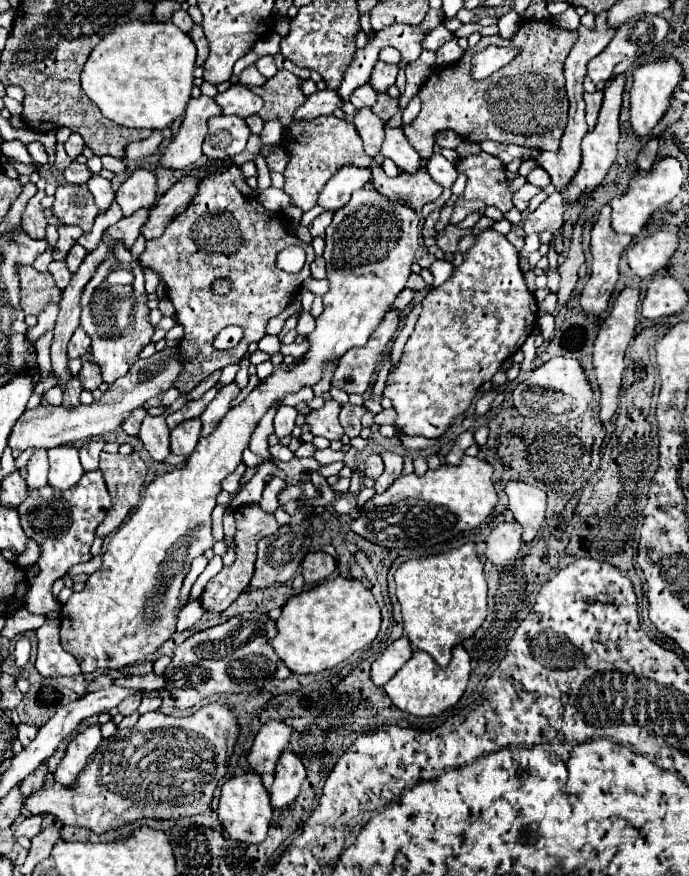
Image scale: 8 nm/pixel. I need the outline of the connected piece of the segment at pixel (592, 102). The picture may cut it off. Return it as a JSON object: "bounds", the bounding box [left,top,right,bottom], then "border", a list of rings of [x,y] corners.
{"bounds":[585,91,603,131],"border":[[[601,91],[585,93],[585,103],[587,103],[587,125],[589,125],[589,131],[591,131],[595,127],[595,121],[597,121],[601,103],[603,103],[603,93]]]}

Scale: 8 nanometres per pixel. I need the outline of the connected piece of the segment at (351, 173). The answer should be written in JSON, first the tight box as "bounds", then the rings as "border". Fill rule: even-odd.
{"bounds":[319,165,371,209],"border":[[[343,165],[337,169],[337,173],[325,183],[323,191],[319,193],[319,205],[323,209],[341,209],[341,205],[349,203],[351,193],[359,187],[365,187],[369,183],[371,173],[369,167],[357,167],[357,165]]]}

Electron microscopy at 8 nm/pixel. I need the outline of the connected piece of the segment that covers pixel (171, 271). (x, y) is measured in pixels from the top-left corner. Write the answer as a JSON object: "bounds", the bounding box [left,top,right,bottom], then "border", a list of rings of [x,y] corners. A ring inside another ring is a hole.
{"bounds":[139,167,315,393],"border":[[[231,167],[205,179],[185,213],[175,217],[161,237],[147,241],[147,247],[139,257],[141,265],[153,269],[169,287],[167,297],[173,301],[177,321],[185,329],[179,343],[179,361],[183,369],[173,383],[181,393],[189,393],[211,373],[231,363],[239,363],[247,345],[263,339],[267,321],[289,305],[303,279],[311,275],[309,265],[315,259],[313,247],[299,241],[289,231],[289,223],[285,229],[281,213],[267,211],[265,215],[265,207],[257,199],[245,199],[233,185],[233,181],[241,177],[241,171]],[[287,245],[301,245],[307,253],[307,263],[299,273],[285,273],[275,267],[277,253]],[[221,277],[231,279],[231,291],[227,295],[215,295],[211,291],[211,285]],[[235,323],[245,331],[243,341],[229,351],[213,349],[213,337],[223,327]]]}

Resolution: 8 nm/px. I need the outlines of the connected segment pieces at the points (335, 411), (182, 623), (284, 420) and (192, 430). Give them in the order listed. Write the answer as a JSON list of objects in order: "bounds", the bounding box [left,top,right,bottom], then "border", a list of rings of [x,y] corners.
[{"bounds":[305,399,343,441],"border":[[[327,399],[321,409],[309,411],[305,415],[305,423],[311,427],[313,435],[327,437],[329,441],[343,437],[343,427],[339,423],[341,405],[335,399]]]},{"bounds":[177,599,205,633],"border":[[[189,599],[189,603],[187,603],[187,607],[183,607],[183,611],[179,613],[179,621],[177,621],[177,631],[181,633],[181,631],[185,631],[185,629],[191,629],[201,617],[203,617],[203,613],[205,613],[205,609],[201,609],[201,603],[199,603],[199,599],[197,601],[193,601],[193,599]]]},{"bounds":[275,405,297,439],"border":[[[281,405],[277,415],[275,415],[275,435],[281,439],[285,435],[291,435],[293,427],[295,427],[295,417],[297,417],[297,411],[293,407],[287,407],[287,405]]]},{"bounds":[171,417,201,457],"border":[[[199,417],[197,419],[189,419],[181,425],[177,425],[173,431],[171,431],[171,453],[175,455],[185,455],[189,457],[199,441],[199,431],[201,431],[201,421]]]}]

